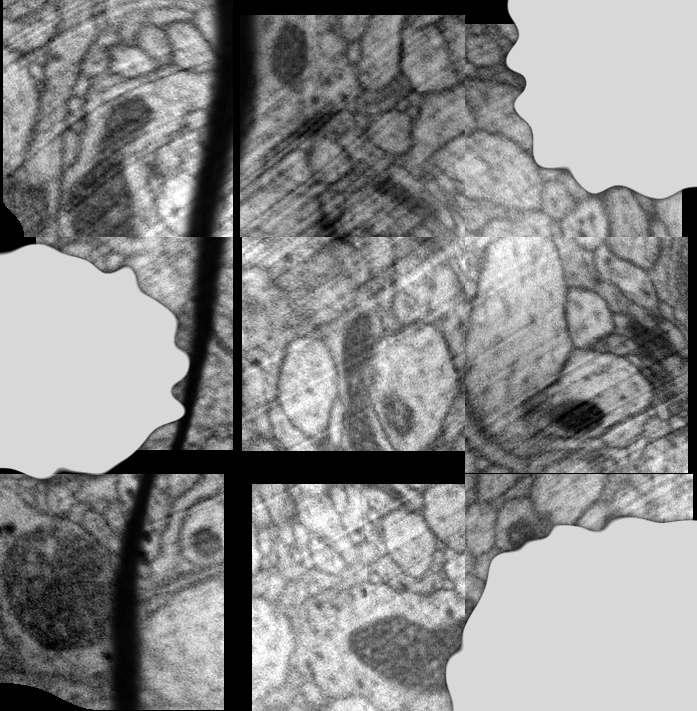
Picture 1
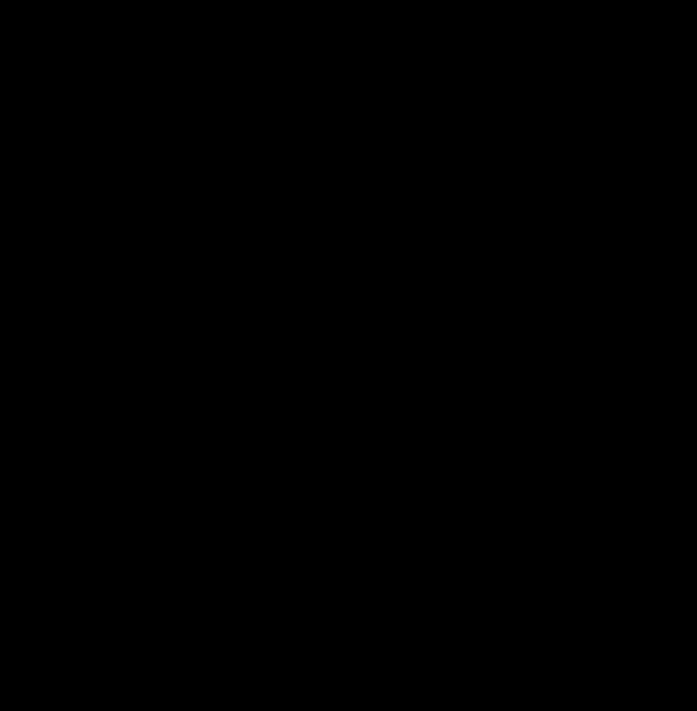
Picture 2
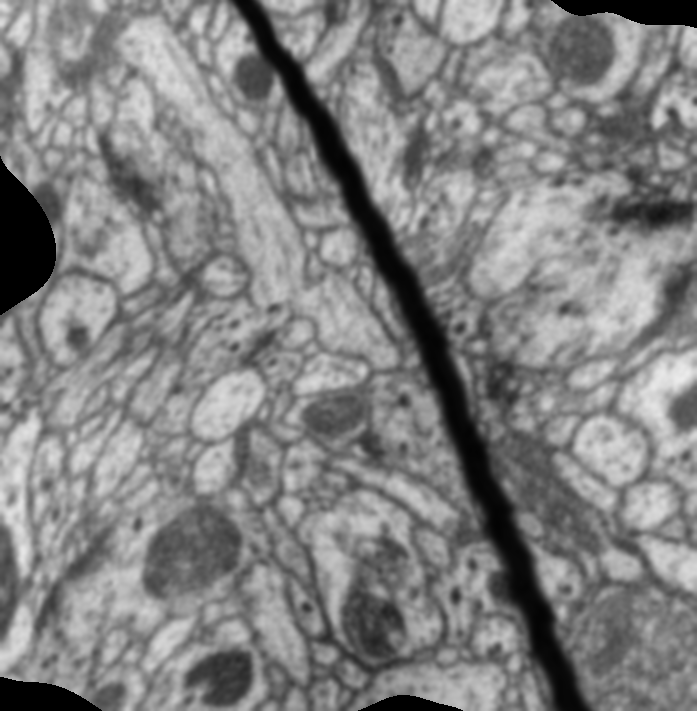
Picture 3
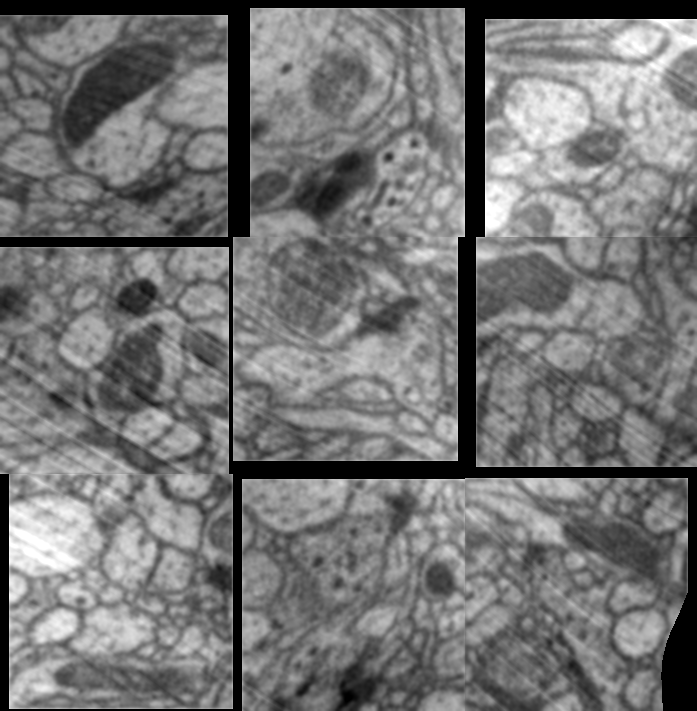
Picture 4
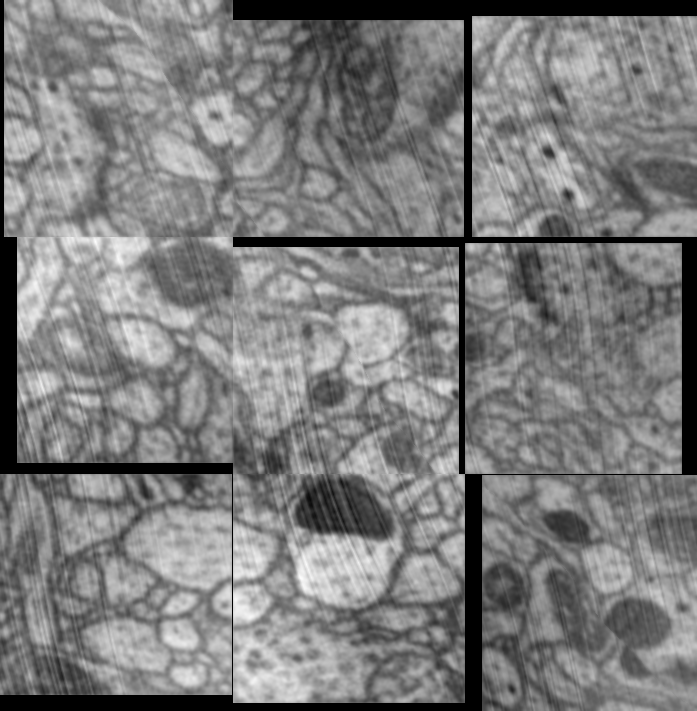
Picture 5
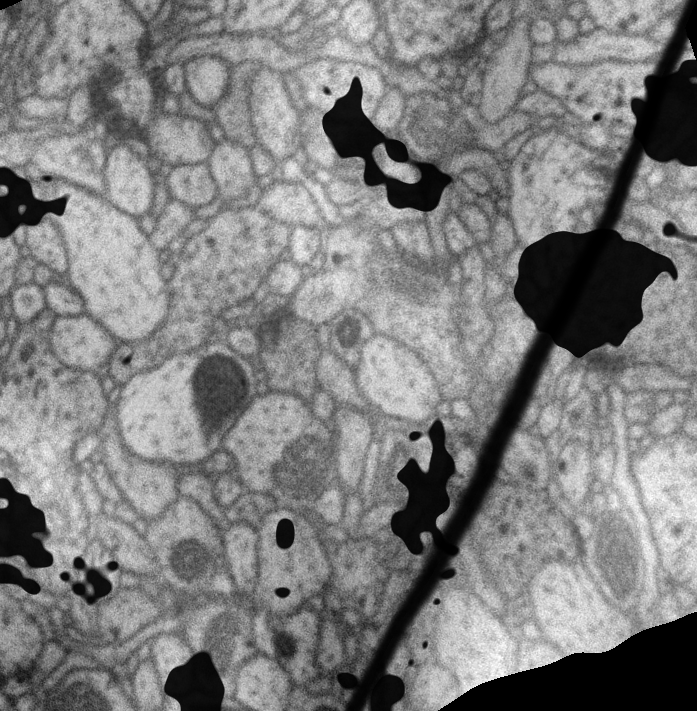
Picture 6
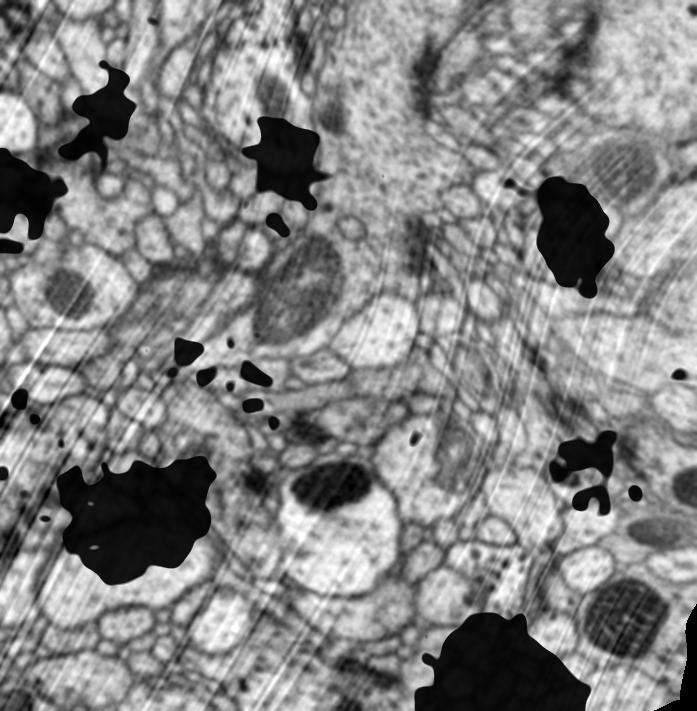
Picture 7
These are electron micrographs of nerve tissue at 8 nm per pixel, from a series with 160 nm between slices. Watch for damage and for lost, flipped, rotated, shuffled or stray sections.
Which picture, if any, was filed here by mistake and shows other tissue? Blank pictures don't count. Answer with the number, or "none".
3

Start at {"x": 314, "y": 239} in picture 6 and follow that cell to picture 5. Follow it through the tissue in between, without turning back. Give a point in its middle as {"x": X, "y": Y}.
{"x": 212, "y": 352}

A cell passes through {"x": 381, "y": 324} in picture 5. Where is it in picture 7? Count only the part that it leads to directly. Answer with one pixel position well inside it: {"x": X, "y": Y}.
{"x": 383, "y": 332}

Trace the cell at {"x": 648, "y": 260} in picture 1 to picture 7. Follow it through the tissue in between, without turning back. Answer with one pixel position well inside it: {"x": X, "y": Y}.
{"x": 86, "y": 679}

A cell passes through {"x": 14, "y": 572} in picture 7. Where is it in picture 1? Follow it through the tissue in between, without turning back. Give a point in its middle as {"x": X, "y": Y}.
{"x": 442, "y": 115}

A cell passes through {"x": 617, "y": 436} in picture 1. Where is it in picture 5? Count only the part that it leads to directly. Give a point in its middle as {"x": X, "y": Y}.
{"x": 399, "y": 619}

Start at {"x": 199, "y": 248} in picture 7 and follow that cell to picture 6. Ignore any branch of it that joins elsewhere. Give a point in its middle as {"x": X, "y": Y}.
{"x": 457, "y": 162}

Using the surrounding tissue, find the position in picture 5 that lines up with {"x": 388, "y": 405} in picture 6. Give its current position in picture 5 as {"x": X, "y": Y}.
{"x": 376, "y": 353}

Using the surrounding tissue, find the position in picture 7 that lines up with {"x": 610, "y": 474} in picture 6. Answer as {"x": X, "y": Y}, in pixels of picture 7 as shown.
{"x": 560, "y": 137}

